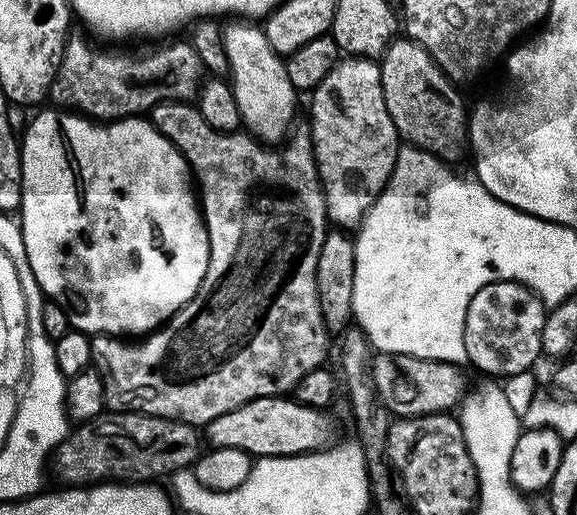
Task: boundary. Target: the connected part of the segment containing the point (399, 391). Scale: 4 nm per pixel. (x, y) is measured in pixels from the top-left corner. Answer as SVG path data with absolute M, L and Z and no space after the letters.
M379 353L375 362L370 362L371 378L388 414L399 419L418 419L431 413L445 413L455 408L465 396L462 368L450 361L430 361L413 355Z

